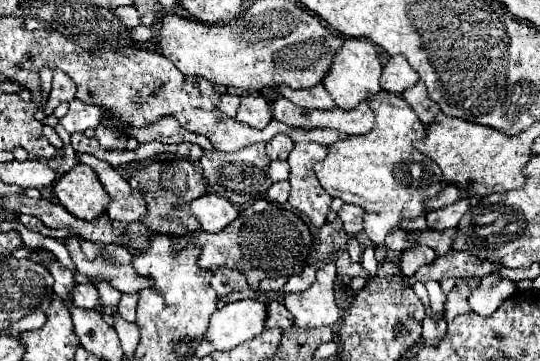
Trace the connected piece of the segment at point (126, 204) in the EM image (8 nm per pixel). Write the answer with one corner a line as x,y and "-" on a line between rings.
77,153
77,159
97,173
103,189
107,191
111,199
107,205
109,217
119,223
141,223
141,219
147,215
147,207
141,195
129,189
129,183
107,161
101,161
91,153

